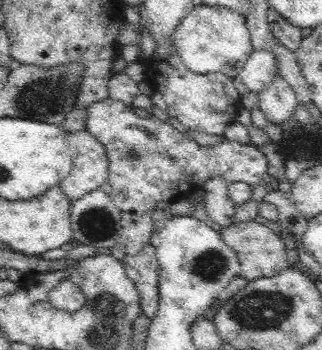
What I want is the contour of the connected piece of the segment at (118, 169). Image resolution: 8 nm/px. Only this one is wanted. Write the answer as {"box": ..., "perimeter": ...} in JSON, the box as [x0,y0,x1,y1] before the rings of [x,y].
{"box":[84,98,268,257],"perimeter":[[[111,98],[88,103],[84,130],[104,146],[108,158],[107,182],[112,186],[109,197],[117,205],[121,214],[122,233],[115,247],[130,257],[140,255],[149,244],[154,231],[151,216],[156,203],[184,199],[184,197],[192,195],[196,189],[206,185],[214,176],[220,176],[220,179],[228,184],[246,183],[254,187],[262,181],[262,175],[268,169],[265,155],[258,151],[257,146],[252,143],[242,144],[223,136],[218,143],[202,146],[192,140],[188,134],[176,130],[168,122],[164,122],[152,114],[149,117],[137,116],[132,110],[132,106]]]}

